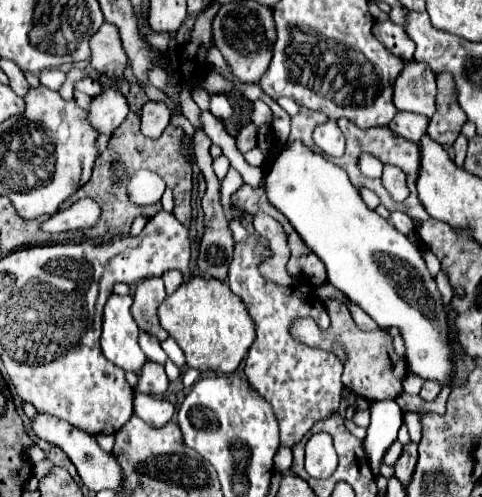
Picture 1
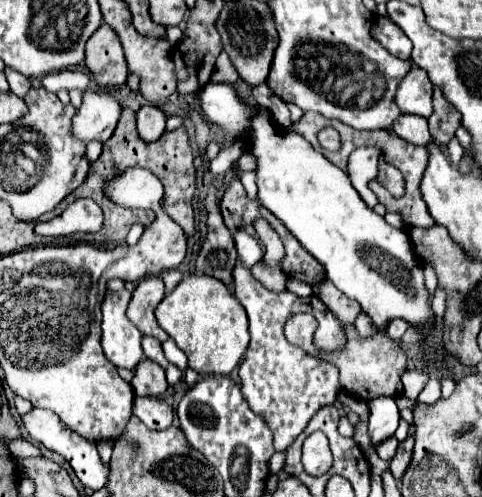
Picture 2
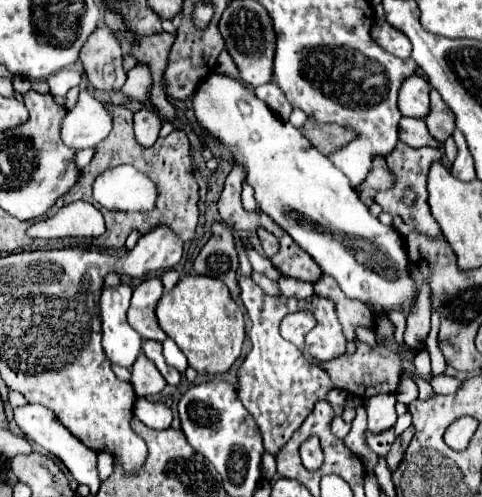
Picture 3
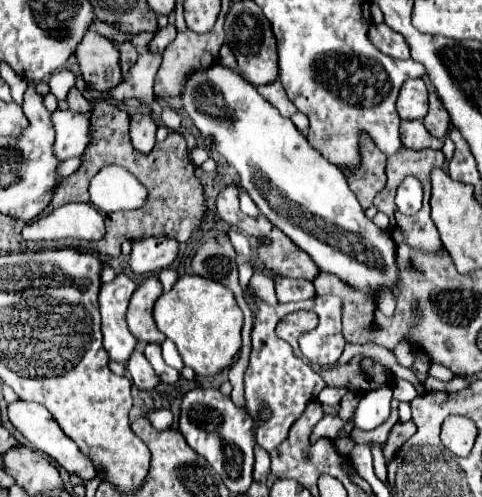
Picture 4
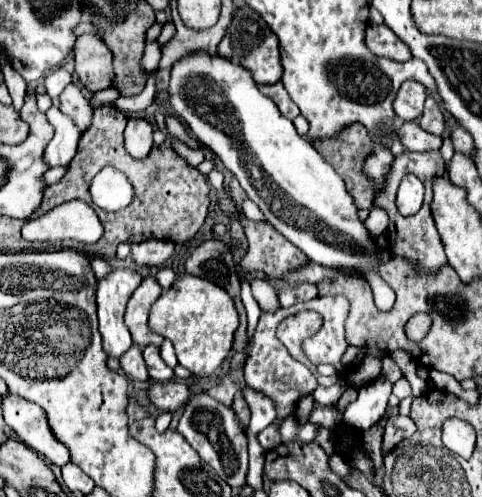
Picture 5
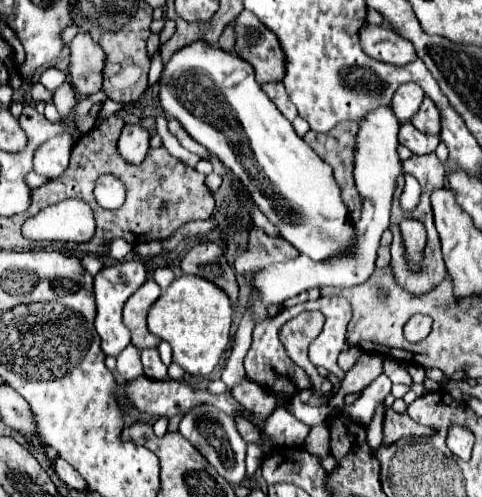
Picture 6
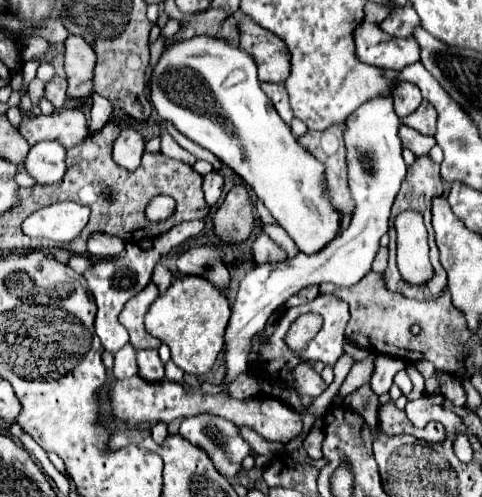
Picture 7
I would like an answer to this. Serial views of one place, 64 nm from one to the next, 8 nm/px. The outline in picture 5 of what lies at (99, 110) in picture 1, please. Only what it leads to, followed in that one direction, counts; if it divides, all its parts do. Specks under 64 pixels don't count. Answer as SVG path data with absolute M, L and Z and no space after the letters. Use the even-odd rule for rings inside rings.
M54 106L48 110L46 116L48 116L48 122L56 128L56 134L44 152L44 160L50 168L70 164L70 160L78 152L78 142L80 142L82 132L80 128L76 128L76 124L68 116L64 116Z

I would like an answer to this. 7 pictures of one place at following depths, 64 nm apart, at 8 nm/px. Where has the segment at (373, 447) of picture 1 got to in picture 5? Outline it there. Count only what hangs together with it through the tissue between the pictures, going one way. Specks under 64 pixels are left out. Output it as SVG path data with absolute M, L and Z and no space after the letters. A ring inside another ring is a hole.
M376 378L372 384L360 388L358 400L352 402L344 412L344 422L354 430L368 430L384 418L392 384L388 378Z

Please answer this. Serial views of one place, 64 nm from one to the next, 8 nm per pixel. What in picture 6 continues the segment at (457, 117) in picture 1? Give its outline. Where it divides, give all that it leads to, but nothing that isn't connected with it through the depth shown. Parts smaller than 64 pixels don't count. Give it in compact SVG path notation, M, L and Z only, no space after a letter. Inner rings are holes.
M428 96L424 98L418 114L412 118L412 124L426 134L440 134L440 112Z

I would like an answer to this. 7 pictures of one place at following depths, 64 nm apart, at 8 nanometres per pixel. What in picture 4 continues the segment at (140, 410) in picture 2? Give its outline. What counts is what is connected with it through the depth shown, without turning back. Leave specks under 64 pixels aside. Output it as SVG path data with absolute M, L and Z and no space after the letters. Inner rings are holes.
M150 408L150 410L144 410L144 418L148 418L150 424L156 430L166 430L172 424L170 408Z

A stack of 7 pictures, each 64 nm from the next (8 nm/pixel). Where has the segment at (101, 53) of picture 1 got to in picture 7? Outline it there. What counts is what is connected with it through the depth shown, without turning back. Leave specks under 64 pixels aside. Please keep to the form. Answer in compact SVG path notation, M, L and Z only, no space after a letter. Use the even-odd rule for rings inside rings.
M82 36L66 40L64 68L68 76L68 96L92 96L92 70L96 66L96 52Z

